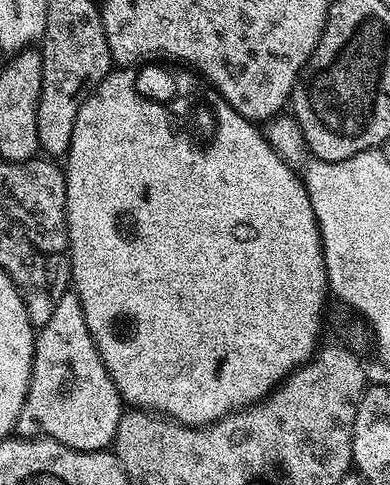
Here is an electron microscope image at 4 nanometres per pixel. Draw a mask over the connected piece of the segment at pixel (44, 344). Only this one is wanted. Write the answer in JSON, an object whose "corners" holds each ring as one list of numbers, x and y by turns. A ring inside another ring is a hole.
{"corners":[[72,291,60,295,52,319,37,330,28,395,18,416,19,437,51,437,76,451,101,453,114,444,124,402,100,359,100,351,84,321,80,299]]}

